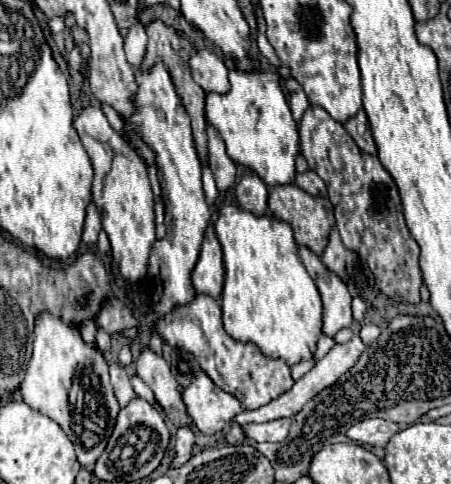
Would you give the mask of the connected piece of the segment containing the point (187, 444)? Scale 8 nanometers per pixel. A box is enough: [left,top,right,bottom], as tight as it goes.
[171,424,195,466]

